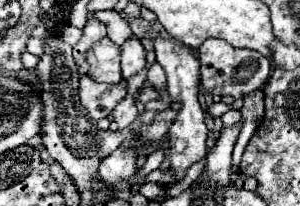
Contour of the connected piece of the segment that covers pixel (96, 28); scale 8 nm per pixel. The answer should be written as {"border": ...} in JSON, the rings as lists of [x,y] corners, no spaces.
{"border":[[[89,17],[89,19],[87,19],[87,27],[83,29],[81,41],[73,47],[73,57],[75,57],[75,61],[77,61],[77,65],[79,65],[81,69],[87,67],[87,63],[85,63],[85,53],[87,53],[97,41],[101,41],[105,35],[107,35],[107,27],[105,27],[101,21],[97,21],[95,17]]]}

